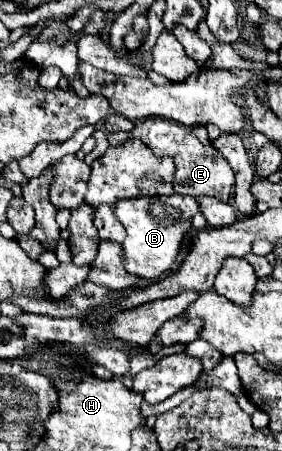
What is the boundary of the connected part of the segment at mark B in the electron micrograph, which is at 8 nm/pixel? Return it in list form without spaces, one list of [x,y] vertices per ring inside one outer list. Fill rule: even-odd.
[[[171,194],[163,198],[131,198],[117,202],[113,210],[127,232],[121,244],[125,270],[139,278],[157,280],[171,272],[171,264],[183,246],[183,236],[191,230],[191,218],[199,212],[199,204],[191,196]]]

